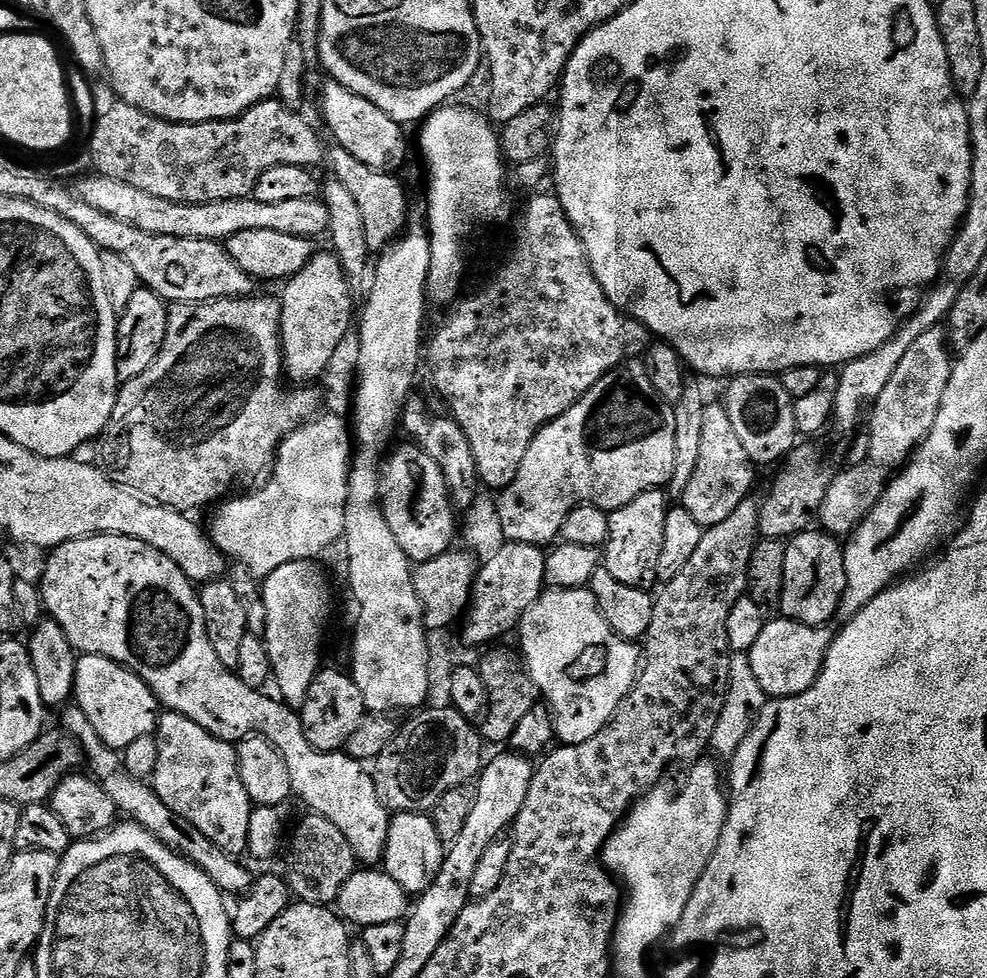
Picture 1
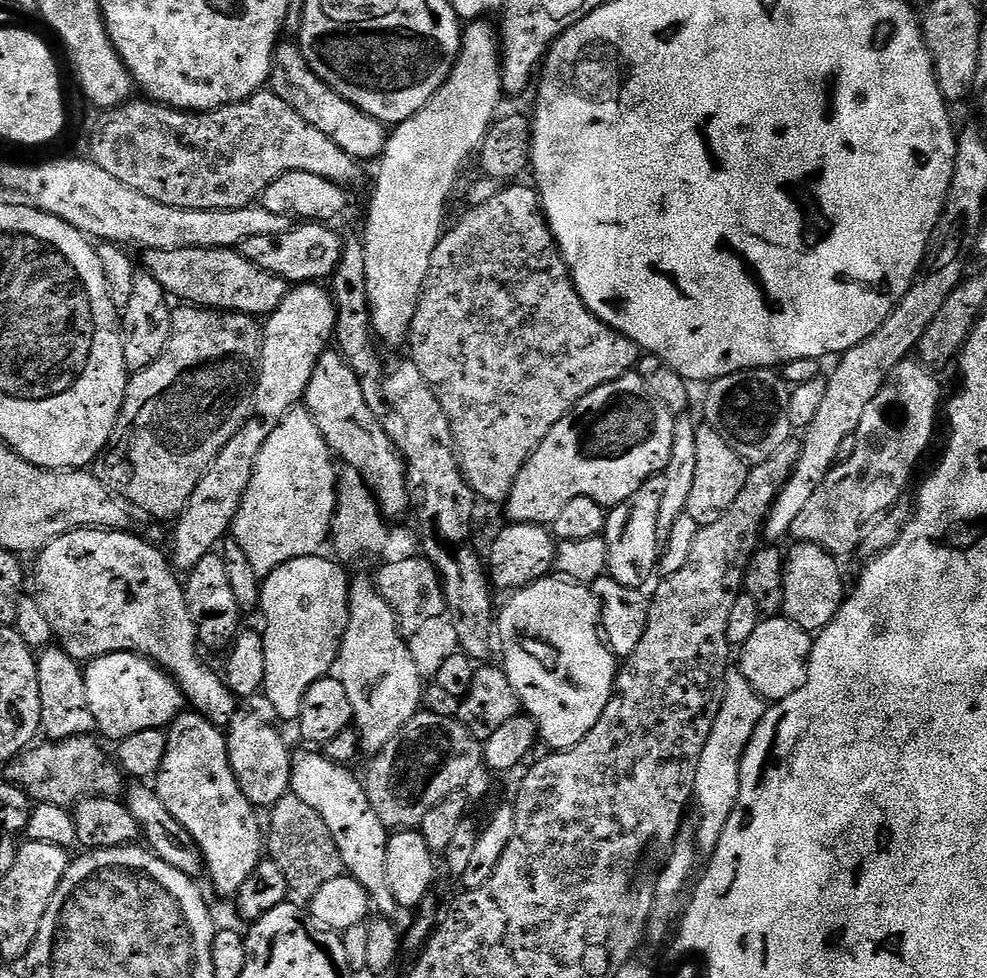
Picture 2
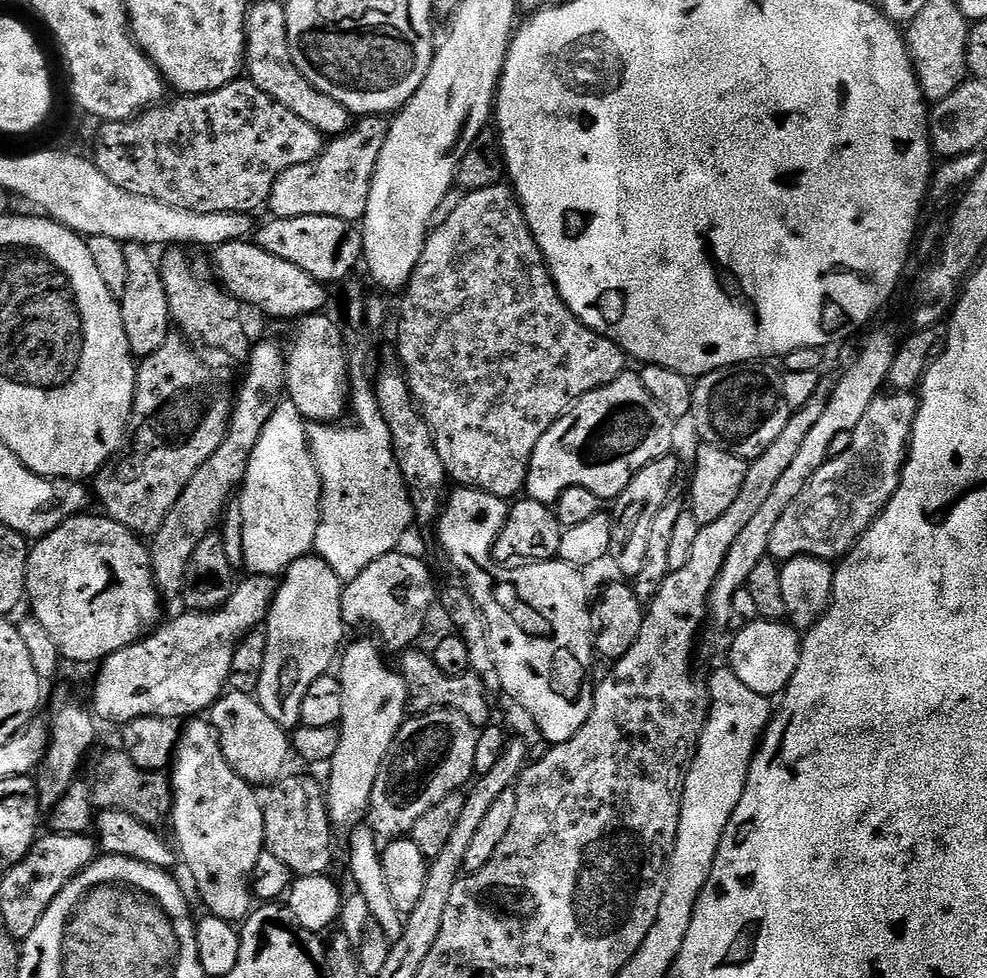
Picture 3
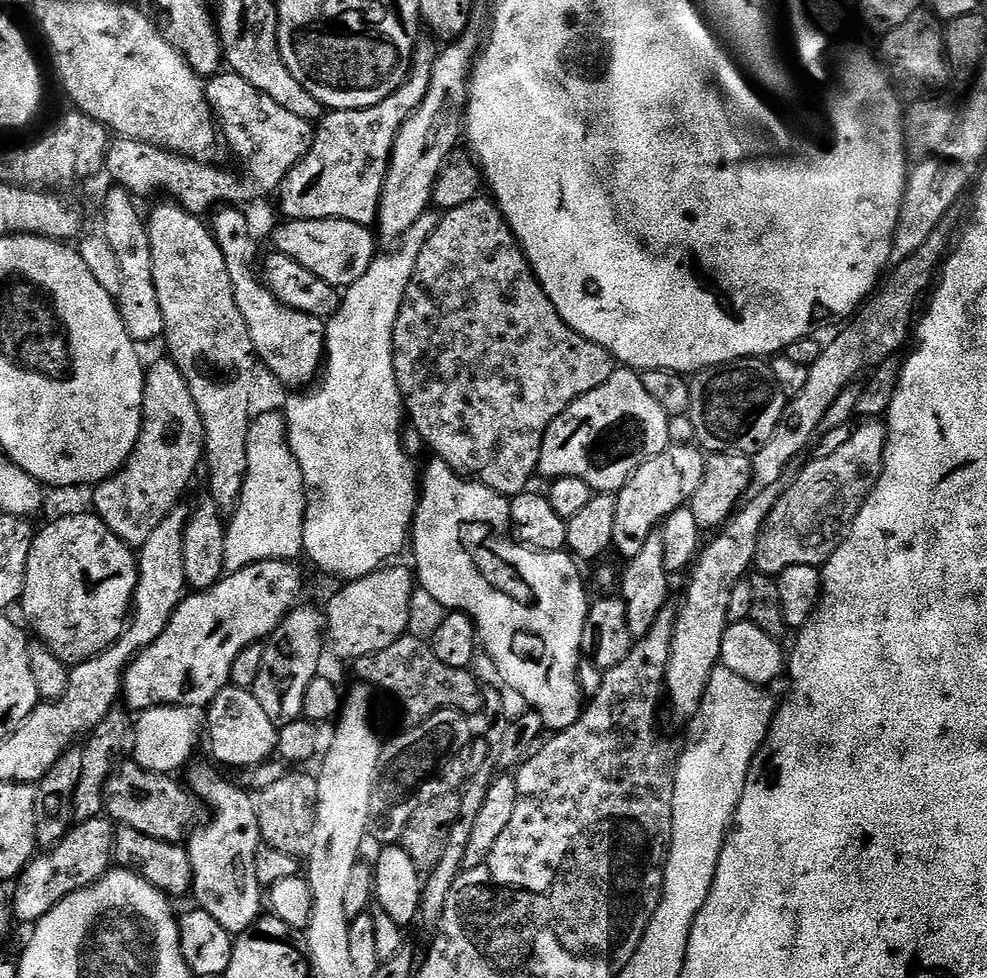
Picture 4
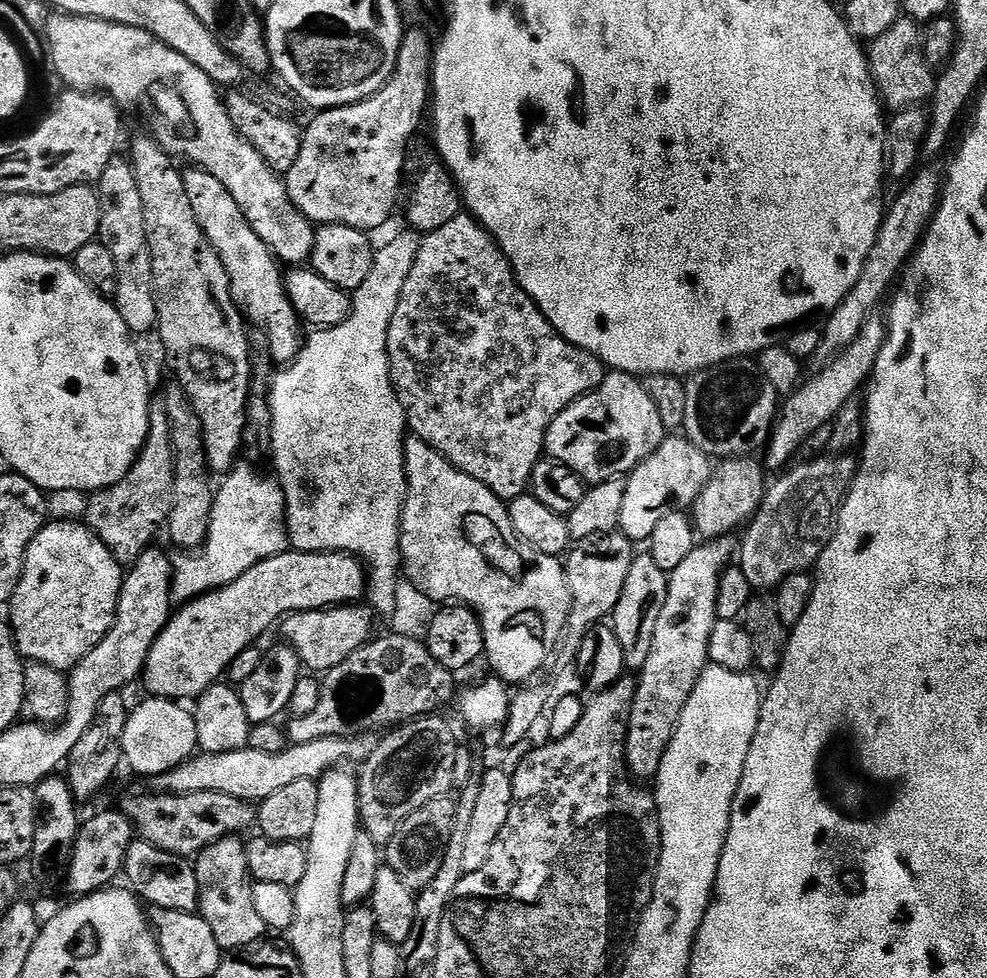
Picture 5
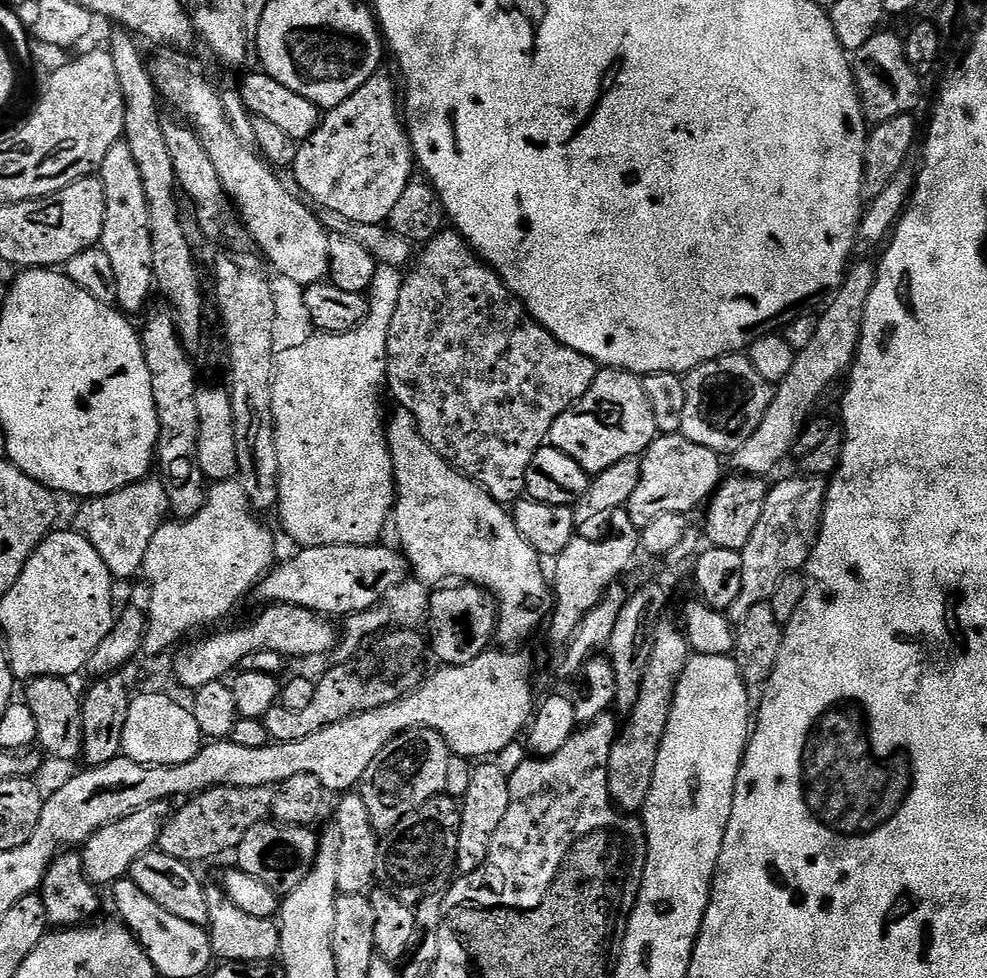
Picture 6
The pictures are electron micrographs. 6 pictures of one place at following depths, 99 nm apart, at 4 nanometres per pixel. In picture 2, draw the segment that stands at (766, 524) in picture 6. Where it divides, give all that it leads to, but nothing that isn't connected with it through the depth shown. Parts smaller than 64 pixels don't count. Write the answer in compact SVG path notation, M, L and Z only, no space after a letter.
M919 359L904 360L888 375L888 380L874 394L874 402L866 406L862 414L862 422L858 422L855 438L858 450L848 460L837 463L830 470L826 482L818 486L818 491L810 497L810 503L804 507L802 514L794 518L790 536L793 541L805 544L817 544L837 558L845 558L855 548L859 549L864 543L873 524L888 515L893 508L901 503L900 495L908 488L908 479L912 471L920 464L924 451L932 444L932 435L936 432L936 411L941 411L940 384L935 380L933 369L920 363Z

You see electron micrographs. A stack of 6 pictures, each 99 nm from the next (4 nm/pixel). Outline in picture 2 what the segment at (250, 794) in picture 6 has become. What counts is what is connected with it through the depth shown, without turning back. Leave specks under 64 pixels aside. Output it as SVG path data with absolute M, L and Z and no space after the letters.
M89 734L29 746L8 761L3 769L3 779L16 788L21 788L33 802L53 804L66 809L89 798L117 799L126 788L125 773L110 755L109 749L107 752L99 742L101 743L95 735Z

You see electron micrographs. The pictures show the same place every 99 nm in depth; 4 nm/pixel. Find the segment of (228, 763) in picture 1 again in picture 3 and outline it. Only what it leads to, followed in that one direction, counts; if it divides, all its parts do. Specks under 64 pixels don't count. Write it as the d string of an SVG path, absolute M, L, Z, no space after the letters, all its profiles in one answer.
M196 718L183 725L180 741L176 743L176 750L172 754L170 785L172 788L170 825L172 824L173 830L176 831L174 844L178 849L179 859L182 864L184 860L197 890L200 891L201 902L208 907L205 909L213 916L229 922L243 921L254 904L254 897L250 891L252 871L258 858L266 850L262 822L264 805L257 789L247 784L226 762L220 750L220 740L207 719Z

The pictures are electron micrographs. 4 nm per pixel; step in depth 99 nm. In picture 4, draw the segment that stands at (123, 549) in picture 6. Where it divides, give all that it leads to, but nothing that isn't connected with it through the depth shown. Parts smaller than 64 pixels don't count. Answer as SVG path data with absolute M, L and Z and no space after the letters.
M163 358L153 368L147 369L144 377L144 417L140 427L140 437L125 462L123 468L111 476L109 480L102 480L95 485L91 507L100 521L129 546L139 546L154 534L154 526L162 522L177 507L180 495L188 488L196 467L201 467L204 458L204 427L202 418L190 398L190 392L182 374L177 370L171 358Z

